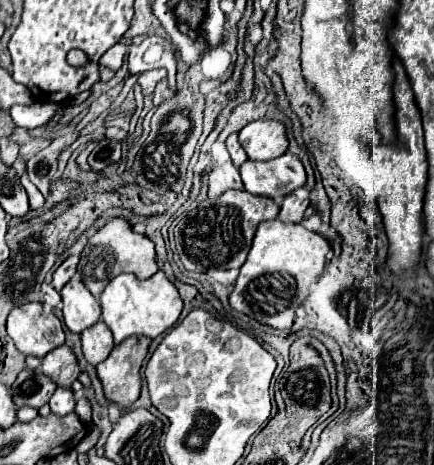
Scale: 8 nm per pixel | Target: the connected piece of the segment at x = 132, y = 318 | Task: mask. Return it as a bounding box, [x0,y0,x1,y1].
[99,271,183,345]

